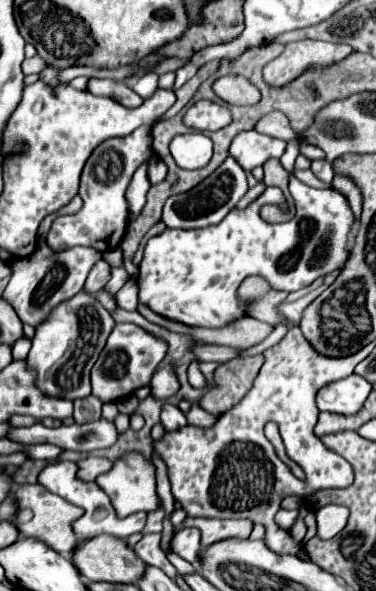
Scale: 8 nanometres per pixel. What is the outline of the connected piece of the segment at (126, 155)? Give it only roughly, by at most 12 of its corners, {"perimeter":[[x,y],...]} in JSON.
{"perimeter":[[151,127],[103,141],[81,173],[75,215],[47,233],[53,251],[117,249],[125,191],[153,149]]}

